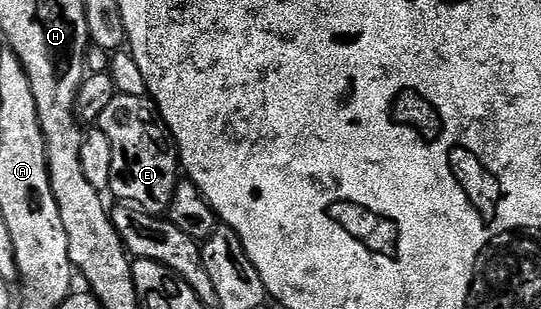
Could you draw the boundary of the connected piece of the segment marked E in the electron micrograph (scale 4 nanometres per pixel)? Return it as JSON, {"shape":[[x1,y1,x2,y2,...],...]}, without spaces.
{"shape":[[116,94,103,108,99,119,99,128,111,140,111,180,108,193,114,194,117,200,132,204,148,214,164,215,171,204,171,196,175,196,175,188,179,181,179,155,176,145,171,141,169,129,157,110,157,105,148,96,127,96]]}

